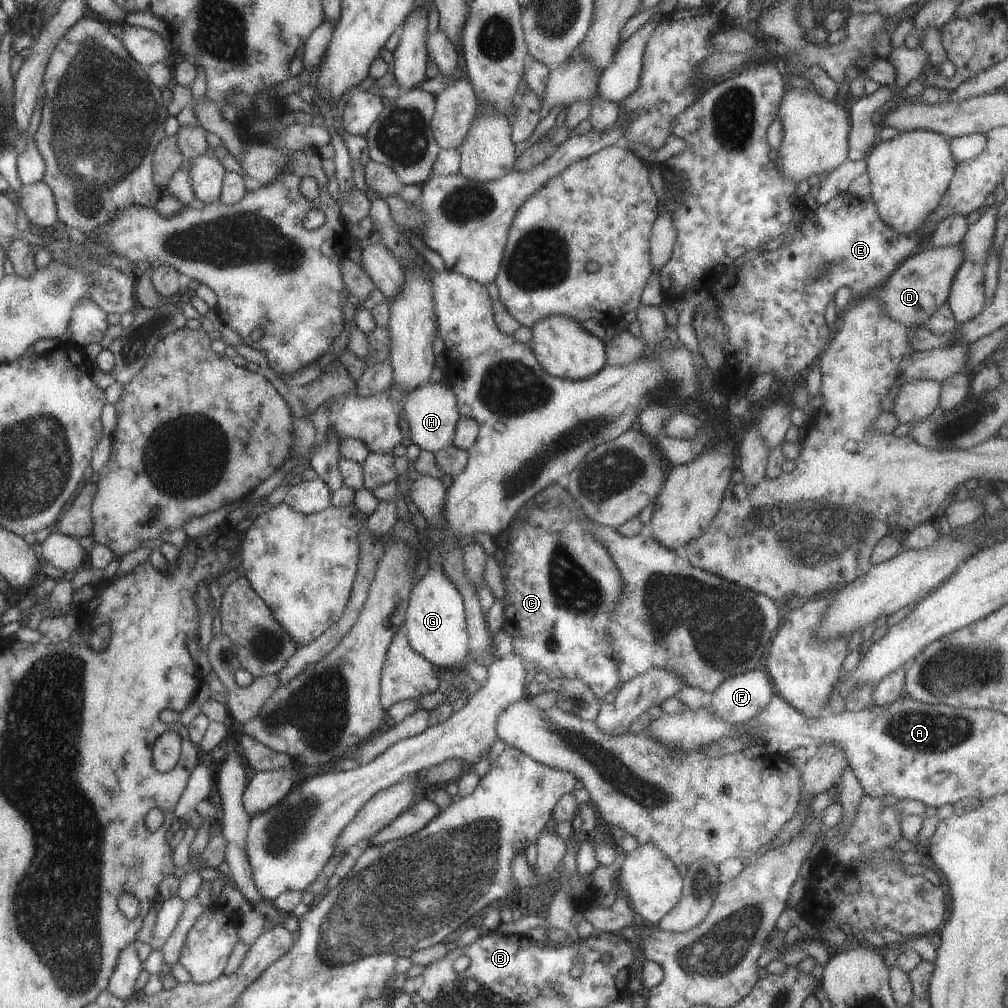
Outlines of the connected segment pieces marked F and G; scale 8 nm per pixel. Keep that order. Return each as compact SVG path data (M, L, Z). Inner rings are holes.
M753 669L723 680L713 694L705 696L703 705L717 718L740 724L761 712L774 694L768 676Z
M435 556L428 557L429 568L408 593L402 631L415 654L425 658L434 669L463 665L467 654L464 607L457 588L434 565Z

